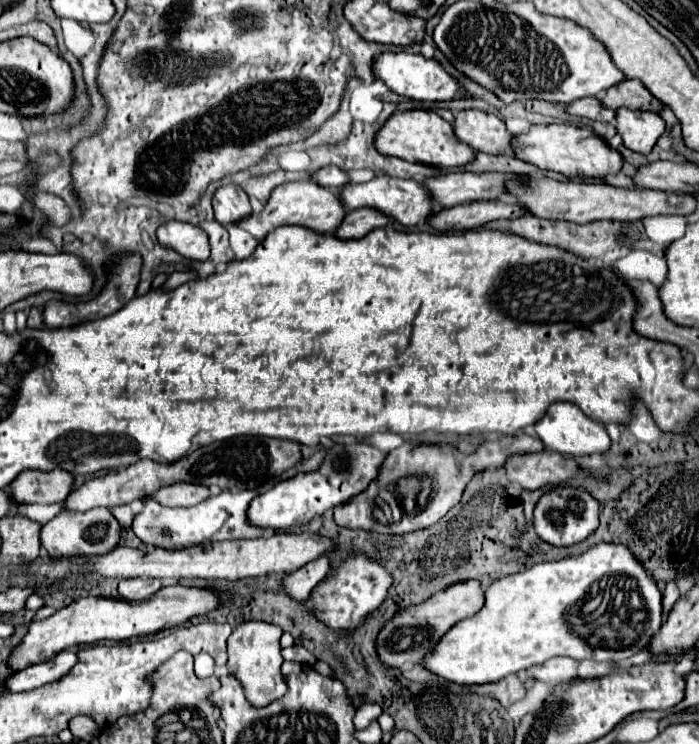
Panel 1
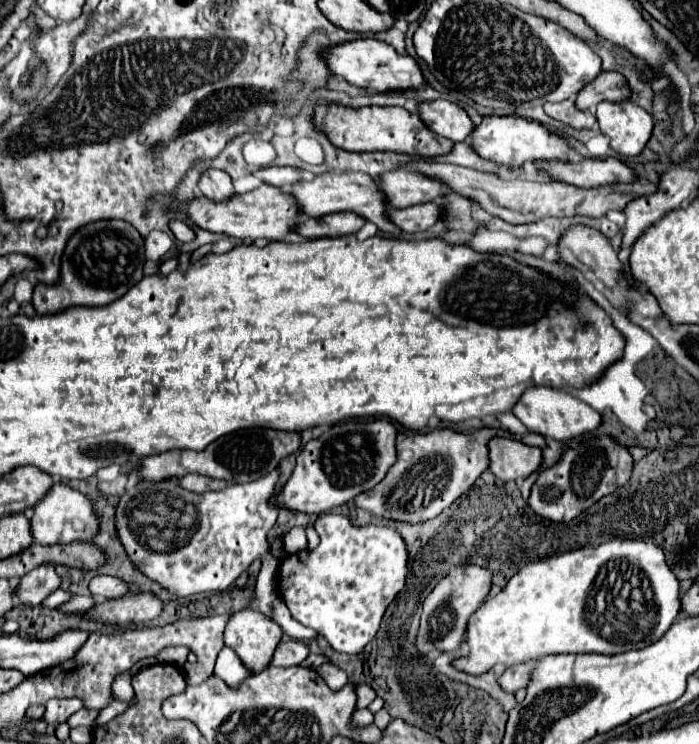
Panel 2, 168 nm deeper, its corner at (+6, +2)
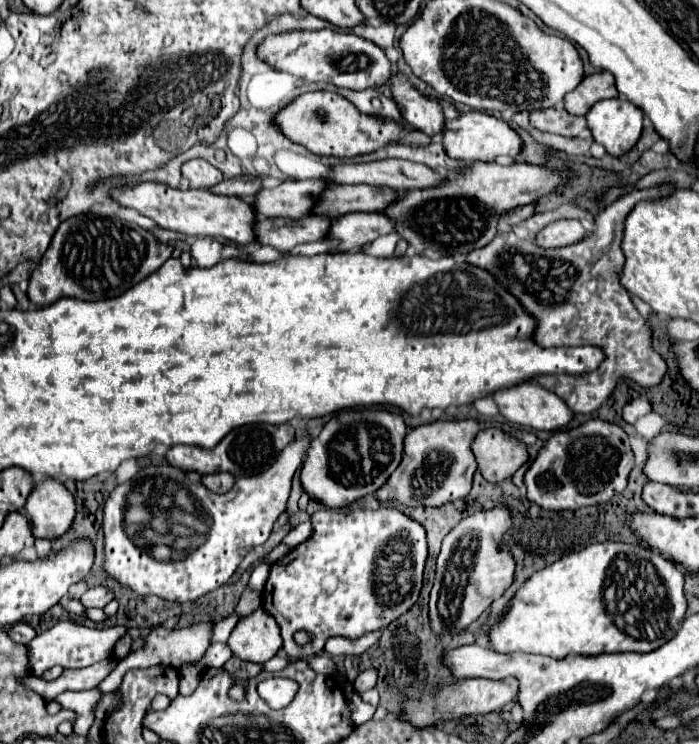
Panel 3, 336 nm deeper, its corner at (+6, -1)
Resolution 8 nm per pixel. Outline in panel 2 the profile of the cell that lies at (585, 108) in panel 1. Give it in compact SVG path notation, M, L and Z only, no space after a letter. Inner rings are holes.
M564 100L564 102L560 102L560 104L544 104L544 112L546 112L550 118L554 118L554 120L566 124L566 126L572 126L572 128L576 128L576 130L594 128L594 124L596 124L594 114L592 114L592 112L582 112L582 110L578 110L572 100Z

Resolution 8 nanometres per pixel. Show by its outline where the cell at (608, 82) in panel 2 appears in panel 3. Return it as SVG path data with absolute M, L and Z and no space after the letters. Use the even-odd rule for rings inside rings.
M600 71L594 75L586 75L580 85L564 97L564 107L572 115L586 115L594 103L612 97L618 97L614 75L608 71Z

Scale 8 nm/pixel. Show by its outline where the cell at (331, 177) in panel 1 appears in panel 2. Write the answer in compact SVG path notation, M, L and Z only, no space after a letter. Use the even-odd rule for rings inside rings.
M268 166L268 168L260 168L256 172L252 172L256 178L260 178L262 182L270 184L270 186L278 186L282 190L288 190L292 184L296 184L298 178L298 170L296 168L280 168L280 166Z

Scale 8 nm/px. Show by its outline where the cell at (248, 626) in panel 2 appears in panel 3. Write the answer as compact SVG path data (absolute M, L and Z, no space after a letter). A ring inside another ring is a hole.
M264 609L242 617L230 633L228 647L234 657L250 663L266 663L282 647L280 627Z

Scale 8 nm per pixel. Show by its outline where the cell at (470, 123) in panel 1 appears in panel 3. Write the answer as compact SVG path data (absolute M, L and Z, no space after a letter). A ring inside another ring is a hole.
M402 73L392 77L392 93L394 93L394 99L398 101L398 105L402 109L404 119L414 129L418 129L430 137L442 135L446 117L442 113L440 103L420 95L410 83L402 83L400 77L402 77Z

